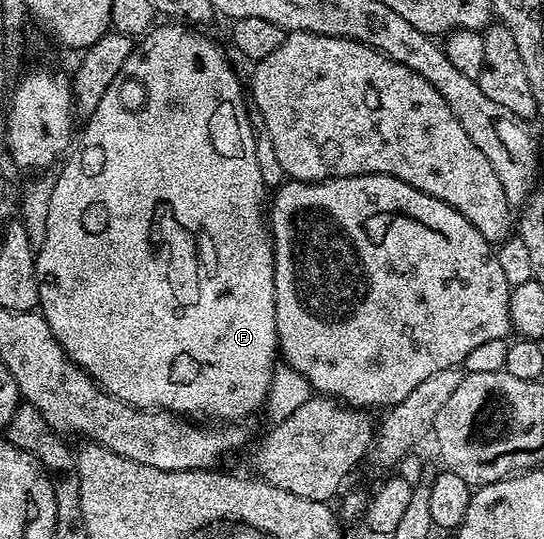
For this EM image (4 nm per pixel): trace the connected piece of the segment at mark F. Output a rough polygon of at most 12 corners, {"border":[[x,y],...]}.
{"border":[[155,25],[61,163],[38,305],[137,410],[280,351],[244,82]]}

